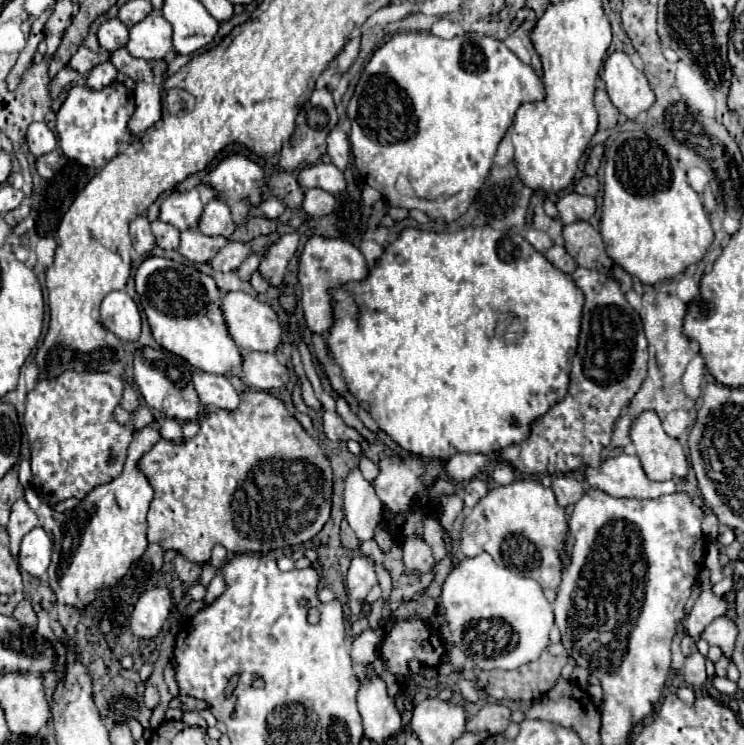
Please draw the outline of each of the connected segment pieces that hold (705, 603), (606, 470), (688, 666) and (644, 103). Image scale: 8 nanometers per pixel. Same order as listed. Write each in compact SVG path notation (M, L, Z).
M702 567L699 580L701 583L700 598L694 602L688 618L686 618L686 634L690 636L700 636L704 632L704 628L718 616L726 614L726 598L724 596L716 596L714 592L710 592L710 576L706 567Z
M620 454L604 460L598 468L586 468L586 480L590 486L608 492L618 498L650 500L662 494L676 492L676 480L652 482L646 478L638 456Z
M694 652L686 658L684 662L684 668L682 668L682 674L684 674L684 680L686 684L690 686L702 686L704 682L708 682L708 676L706 676L706 670L704 670L704 656L700 652Z
M612 52L606 58L602 80L614 106L630 120L636 120L654 102L654 92L644 72L638 70L624 52Z

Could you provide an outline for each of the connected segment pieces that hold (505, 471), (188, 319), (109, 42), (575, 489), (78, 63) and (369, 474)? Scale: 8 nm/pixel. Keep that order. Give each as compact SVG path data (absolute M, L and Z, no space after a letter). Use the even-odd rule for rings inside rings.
M498 462L496 468L494 468L494 472L492 472L492 478L494 478L500 486L506 486L506 484L510 484L510 482L514 480L514 470L512 470L512 466L506 464L506 462Z
M148 256L138 266L134 280L152 336L162 348L210 374L230 374L234 368L240 368L240 348L228 336L220 310L224 294L210 276L162 256Z
M110 18L110 20L100 24L96 36L98 36L100 46L106 48L108 52L112 52L116 48L124 48L126 46L126 42L128 42L128 28L118 18Z
M556 476L552 480L552 490L562 508L566 508L568 504L576 504L584 494L584 486L578 480L568 476Z
M80 46L80 48L78 48L78 52L76 52L76 54L70 58L68 66L70 66L72 70L80 72L80 74L88 74L88 72L92 70L92 66L96 66L98 62L108 60L108 56L110 56L110 54L92 52L92 50L88 50L86 46Z
M362 458L360 460L360 472L364 474L364 478L372 484L376 480L376 474L378 474L378 466L374 462L370 462L368 458Z

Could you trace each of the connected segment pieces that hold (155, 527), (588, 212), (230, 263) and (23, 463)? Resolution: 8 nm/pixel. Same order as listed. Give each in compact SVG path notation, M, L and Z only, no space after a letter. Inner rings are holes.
M244 390L240 394L240 406L236 410L216 410L216 412L212 412L200 424L198 434L192 436L192 438L184 438L184 442L180 442L180 444L174 444L174 442L162 438L150 452L146 452L140 458L138 468L144 472L150 486L154 488L154 500L150 504L150 510L148 510L148 542L154 542L154 544L162 546L164 550L174 550L178 554L184 554L184 558L188 558L190 562L200 562L200 566L210 560L210 552L218 544L224 546L230 554L242 554L242 552L266 554L268 550L304 544L306 540L314 538L330 518L332 468L330 468L330 462L328 462L322 446L312 436L308 436L308 432L300 426L300 422L286 410L286 406L276 396L272 396L268 392L262 392L262 390Z
M576 192L560 196L556 202L558 216L562 224L572 224L578 220L588 220L596 212L596 202L592 196L582 196Z
M228 242L216 258L210 260L210 266L220 272L232 272L236 270L244 260L248 258L248 246L242 242Z
M22 458L18 464L18 478L20 484L24 488L32 486L32 472L30 472L30 461L26 458Z

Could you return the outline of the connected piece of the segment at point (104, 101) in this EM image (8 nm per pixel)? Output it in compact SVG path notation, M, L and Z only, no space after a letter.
M112 82L102 90L92 90L80 84L68 88L68 96L56 112L58 144L64 156L84 166L92 166L96 170L104 168L118 154L124 142L130 144L132 140L136 140L128 132L128 120L132 114L134 114L132 92L126 90L126 86L120 82Z

